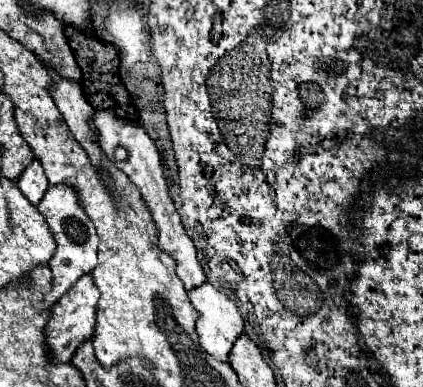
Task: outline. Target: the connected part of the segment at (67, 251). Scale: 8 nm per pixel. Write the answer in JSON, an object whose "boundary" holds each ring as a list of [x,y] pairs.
{"boundary":[[[68,183],[62,185],[52,185],[46,189],[44,197],[38,203],[38,211],[44,215],[44,219],[48,221],[52,235],[56,239],[58,251],[52,257],[52,291],[46,297],[46,307],[54,305],[70,287],[76,285],[76,281],[84,275],[90,273],[96,267],[96,249],[98,249],[98,235],[96,235],[96,227],[90,221],[90,217],[86,215],[84,209],[80,209],[80,197],[76,193],[76,189]]]}

